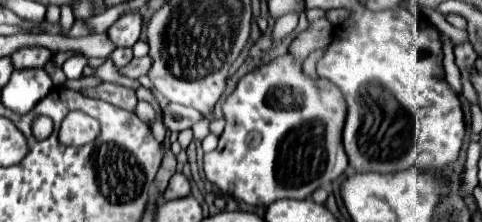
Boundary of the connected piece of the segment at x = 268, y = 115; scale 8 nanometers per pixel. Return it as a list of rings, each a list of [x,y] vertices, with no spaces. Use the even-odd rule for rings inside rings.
[[[282,55],[282,57],[276,57],[272,59],[270,63],[254,69],[252,73],[244,75],[240,81],[238,81],[238,87],[236,91],[226,99],[224,103],[224,117],[226,117],[226,127],[224,127],[224,133],[220,135],[220,143],[218,147],[212,151],[212,153],[206,153],[204,155],[204,175],[206,179],[216,185],[220,191],[224,193],[230,193],[232,197],[248,203],[248,205],[270,205],[278,199],[306,199],[310,197],[318,187],[326,185],[326,183],[332,183],[336,177],[340,177],[348,165],[348,157],[344,153],[344,147],[342,147],[342,129],[344,129],[344,121],[346,121],[346,103],[344,103],[344,97],[340,93],[340,89],[332,83],[328,83],[328,79],[324,77],[318,77],[318,79],[310,79],[308,75],[304,75],[302,71],[302,65],[290,55]]]

